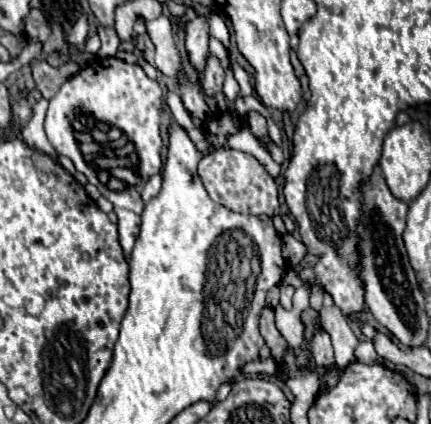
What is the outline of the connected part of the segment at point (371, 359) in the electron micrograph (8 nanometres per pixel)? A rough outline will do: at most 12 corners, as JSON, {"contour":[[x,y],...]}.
{"contour":[[370,340],[358,344],[356,358],[364,364],[382,364],[390,370],[392,362],[378,356]]}

